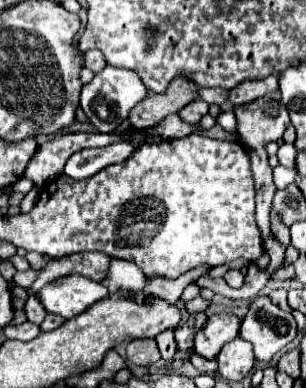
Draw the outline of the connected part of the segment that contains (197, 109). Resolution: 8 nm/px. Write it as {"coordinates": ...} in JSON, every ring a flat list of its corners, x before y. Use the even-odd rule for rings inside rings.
{"coordinates":[[194,99,192,103,188,103,182,111,180,111,180,117,188,123,198,123,204,115,208,113,208,103,202,101,202,99]]}

